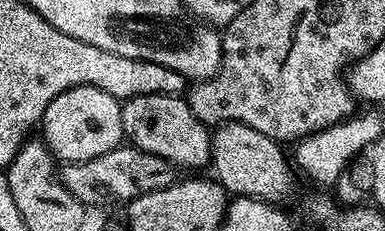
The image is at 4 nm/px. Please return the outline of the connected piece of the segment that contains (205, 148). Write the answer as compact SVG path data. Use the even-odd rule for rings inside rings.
M159 93L158 95L138 95L137 97L127 98L121 104L120 110L122 111L122 127L124 128L124 135L129 146L135 146L137 149L141 149L143 152L149 152L150 155L160 156L162 159L169 162L169 164L179 167L181 169L196 169L192 171L200 171L200 168L207 166L212 160L212 133L209 126L198 119L198 115L194 115L194 111L188 106L187 100L183 96L173 95L170 93Z

